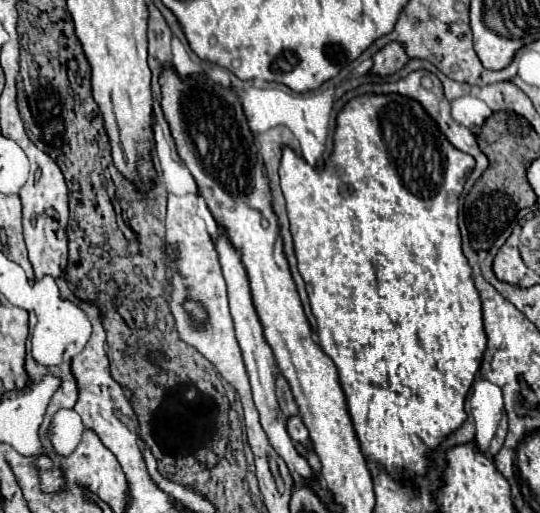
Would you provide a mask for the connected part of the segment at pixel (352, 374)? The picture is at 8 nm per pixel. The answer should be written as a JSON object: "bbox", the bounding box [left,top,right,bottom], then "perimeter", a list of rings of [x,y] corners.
{"bbox":[280,94,486,478],"perimeter":[[[360,94],[346,102],[346,106],[336,118],[332,154],[322,166],[310,166],[304,158],[296,154],[296,150],[288,146],[282,148],[280,186],[286,198],[298,270],[306,282],[310,306],[318,322],[318,344],[338,368],[338,378],[346,394],[354,430],[366,460],[378,462],[384,470],[392,472],[394,478],[420,476],[430,470],[432,462],[428,460],[428,450],[436,448],[452,430],[456,430],[466,420],[464,398],[474,382],[474,376],[482,362],[482,354],[486,350],[480,296],[472,280],[472,268],[462,254],[462,240],[458,228],[458,198],[474,164],[476,162],[472,160],[472,156],[448,144],[448,138],[440,132],[440,128],[436,128],[436,120],[432,120],[428,112],[424,112],[424,108],[416,104],[416,100],[400,94]]]}

